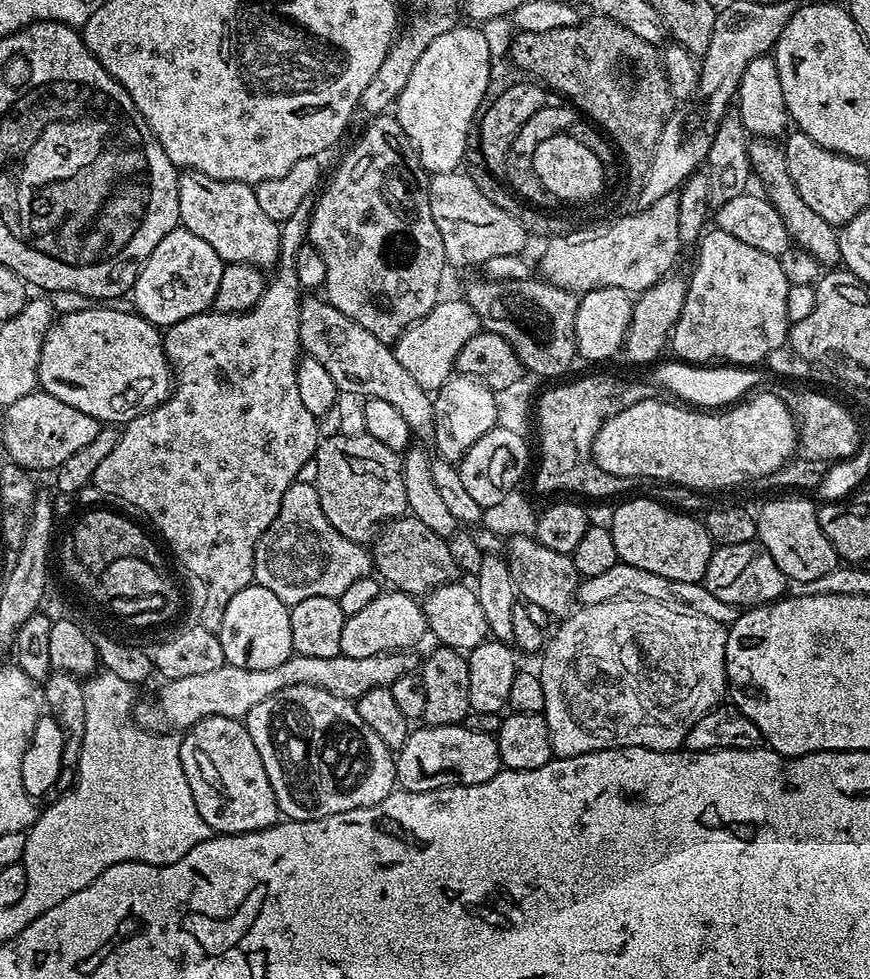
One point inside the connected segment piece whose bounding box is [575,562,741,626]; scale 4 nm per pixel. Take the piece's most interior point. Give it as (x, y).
(622, 580)

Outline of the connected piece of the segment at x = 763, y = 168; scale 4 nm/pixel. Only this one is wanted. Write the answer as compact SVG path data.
M753 136L748 141L748 157L752 163L755 179L760 179L763 195L778 210L782 222L786 222L786 230L791 243L797 248L814 254L814 258L822 266L840 264L840 247L838 246L837 229L830 222L818 218L806 202L802 202L802 194L794 186L794 178L790 178L790 170L786 167L786 154L783 147L775 139L766 136Z

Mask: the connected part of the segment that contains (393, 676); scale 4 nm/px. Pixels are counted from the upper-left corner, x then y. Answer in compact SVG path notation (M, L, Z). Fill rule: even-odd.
M408 650L374 654L374 658L346 658L342 655L334 658L306 658L293 654L274 670L242 670L224 663L218 670L210 670L206 674L194 674L190 678L161 683L156 700L148 700L145 704L137 703L134 716L143 727L163 733L176 730L172 728L193 728L195 724L202 722L202 718L211 716L244 720L250 710L254 710L258 702L270 698L270 694L278 694L278 690L286 690L299 684L318 686L355 701L366 694L366 690L389 687L398 678L411 673L416 664L412 655Z

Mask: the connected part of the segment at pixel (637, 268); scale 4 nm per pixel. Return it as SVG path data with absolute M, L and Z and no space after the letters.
M669 198L654 202L648 208L636 210L633 216L625 220L616 220L613 224L600 224L597 228L569 230L562 236L553 236L547 241L544 253L538 260L538 272L548 283L565 288L567 292L583 294L599 288L621 288L633 294L639 294L652 288L659 280L673 271L676 255L682 251L678 234L678 199Z

